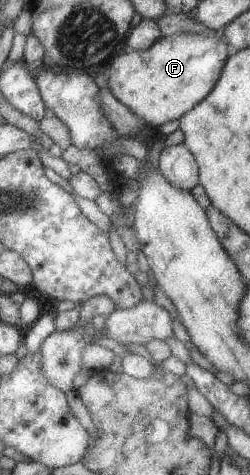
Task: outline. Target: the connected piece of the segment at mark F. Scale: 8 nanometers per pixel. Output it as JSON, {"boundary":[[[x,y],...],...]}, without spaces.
{"boundary":[[[179,32],[160,37],[145,51],[126,50],[126,53],[115,56],[109,64],[108,92],[153,128],[178,120],[215,87],[226,62],[226,45],[217,35]]]}

